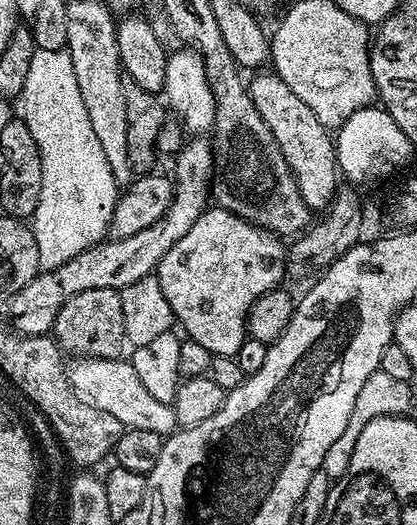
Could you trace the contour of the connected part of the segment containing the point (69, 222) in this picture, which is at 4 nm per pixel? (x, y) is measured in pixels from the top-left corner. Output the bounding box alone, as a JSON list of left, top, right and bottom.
[21,49,120,271]

